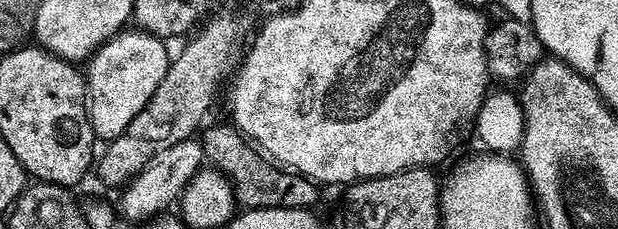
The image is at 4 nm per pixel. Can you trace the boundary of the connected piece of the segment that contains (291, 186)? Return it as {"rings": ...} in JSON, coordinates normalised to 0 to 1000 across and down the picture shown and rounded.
{"rings":[[[379,546],[341,550],[325,585],[328,686],[346,738],[354,742],[374,790],[374,825],[380,834],[380,873],[388,904],[409,917],[427,917],[443,900],[461,908],[508,904],[516,865],[518,817],[490,760],[453,734],[434,699],[401,607],[395,603]]]}

